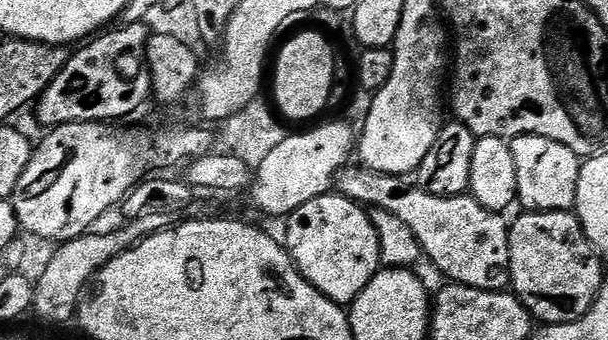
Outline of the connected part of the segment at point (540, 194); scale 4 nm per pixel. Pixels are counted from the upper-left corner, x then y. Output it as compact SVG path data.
M535 135L512 138L509 146L511 155L515 155L517 201L522 205L522 210L535 213L563 213L576 206L583 161L575 151L571 151L571 147L555 143L555 139L543 139Z

